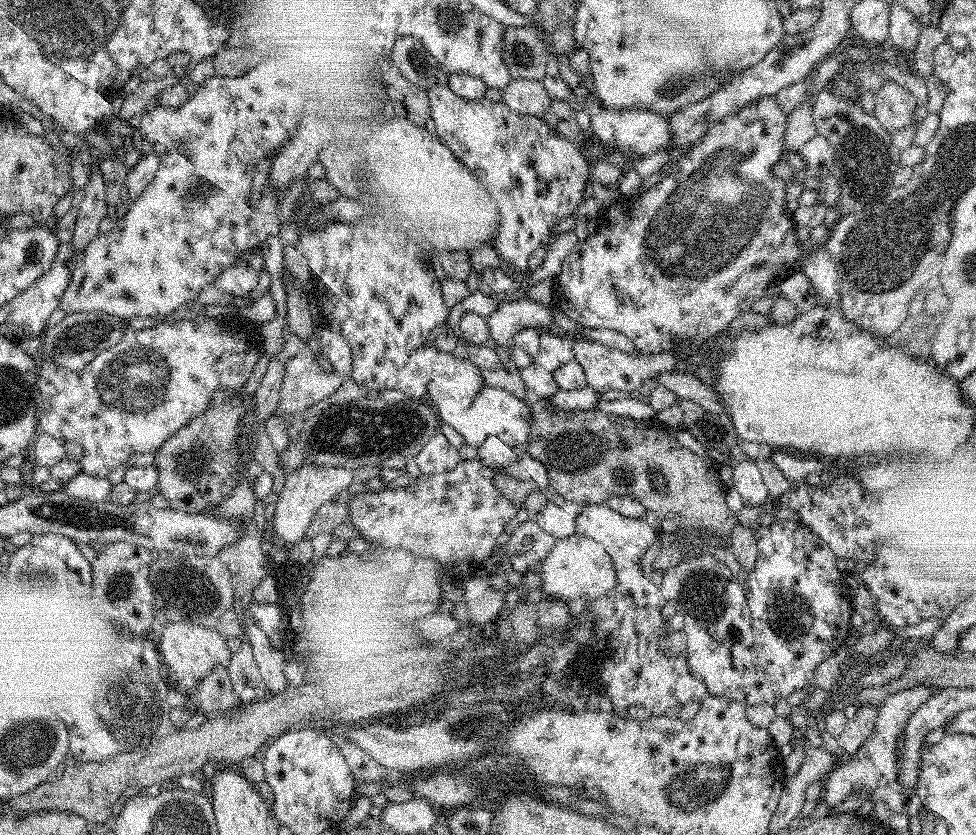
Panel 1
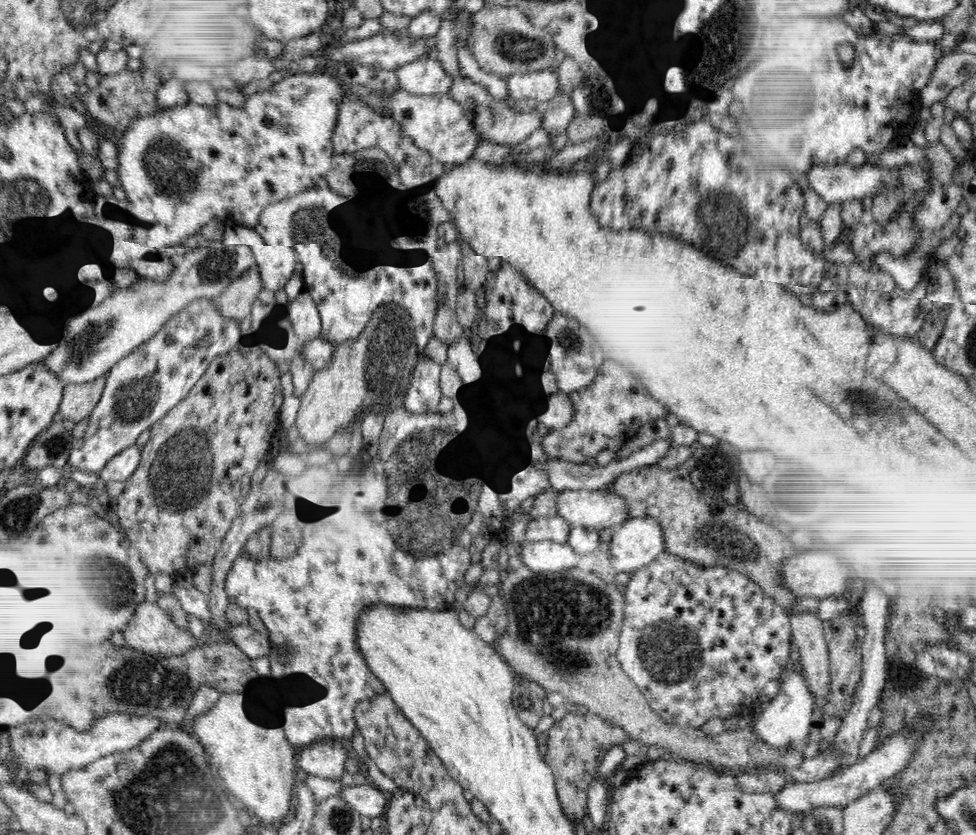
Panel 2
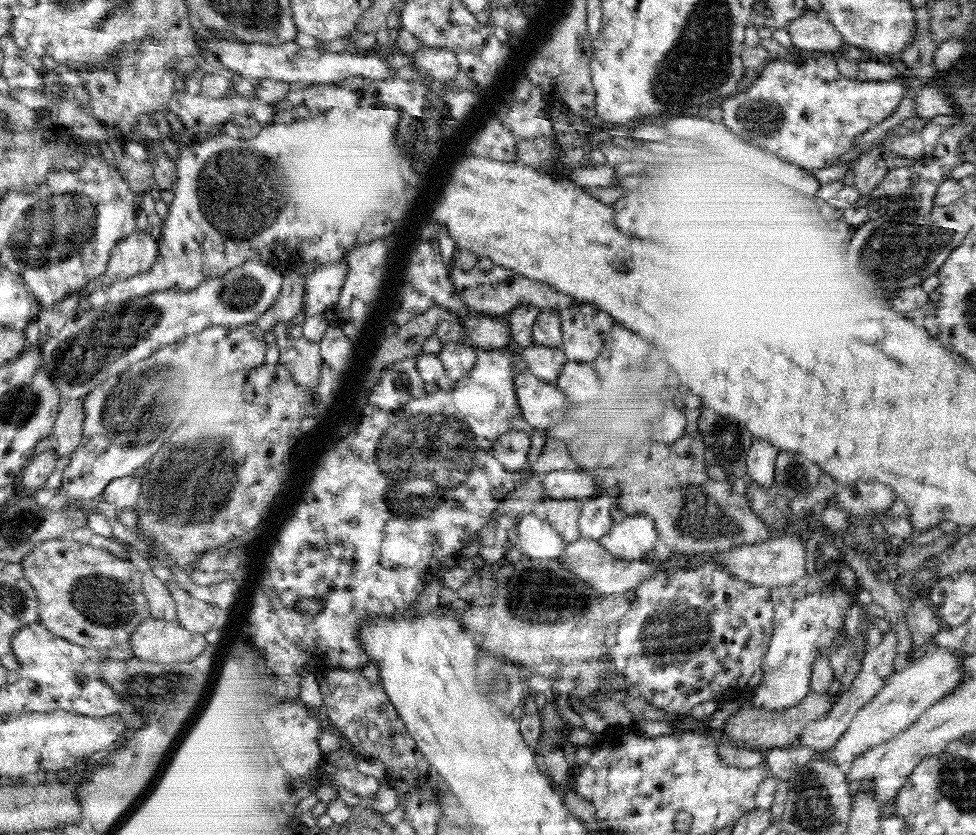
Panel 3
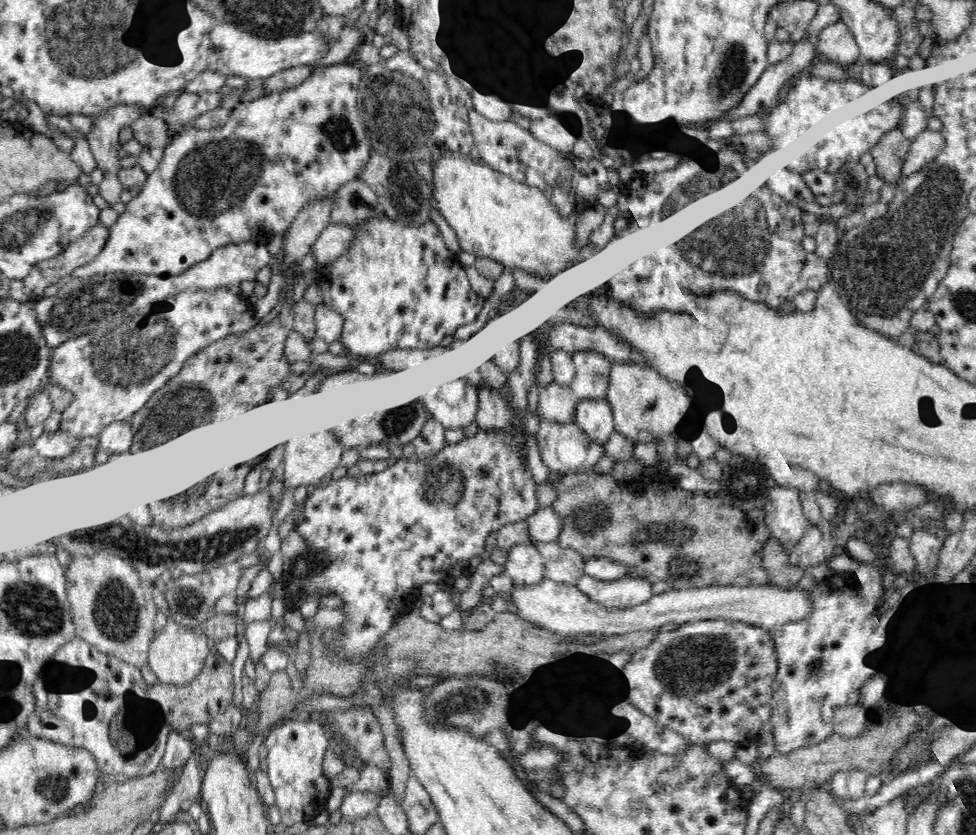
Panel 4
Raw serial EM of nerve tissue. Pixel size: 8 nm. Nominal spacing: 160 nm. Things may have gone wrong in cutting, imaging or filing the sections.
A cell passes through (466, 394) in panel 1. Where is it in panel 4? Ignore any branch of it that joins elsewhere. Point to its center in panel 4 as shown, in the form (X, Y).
(454, 403)

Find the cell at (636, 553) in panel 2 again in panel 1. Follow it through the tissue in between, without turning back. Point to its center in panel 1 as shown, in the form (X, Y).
(628, 627)

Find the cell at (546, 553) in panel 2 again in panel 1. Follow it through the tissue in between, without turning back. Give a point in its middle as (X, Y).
(559, 522)

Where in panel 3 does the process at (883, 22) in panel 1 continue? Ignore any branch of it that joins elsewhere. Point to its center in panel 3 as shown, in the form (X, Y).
(813, 33)

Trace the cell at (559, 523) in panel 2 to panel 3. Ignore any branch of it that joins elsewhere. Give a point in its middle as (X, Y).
(565, 519)

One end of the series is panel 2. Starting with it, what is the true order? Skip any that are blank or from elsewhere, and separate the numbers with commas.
2, 3, 4, 1

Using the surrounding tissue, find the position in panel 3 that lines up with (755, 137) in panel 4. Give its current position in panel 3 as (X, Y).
(736, 126)

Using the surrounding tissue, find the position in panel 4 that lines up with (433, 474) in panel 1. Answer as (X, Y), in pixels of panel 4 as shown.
(417, 476)

